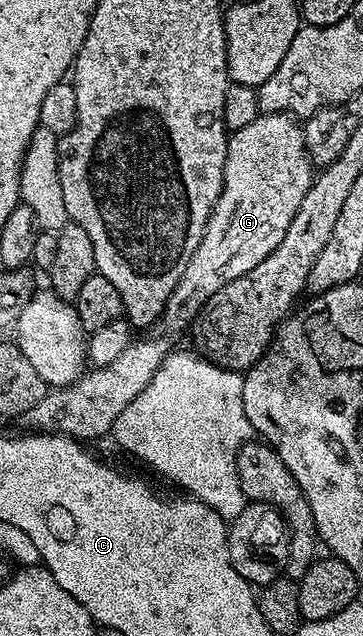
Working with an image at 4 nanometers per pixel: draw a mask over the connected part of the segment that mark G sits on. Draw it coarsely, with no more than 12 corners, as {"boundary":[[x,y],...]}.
{"boundary":[[259,113],[164,312],[46,393],[21,429],[111,433],[224,284],[284,240],[316,174],[302,126]]}

